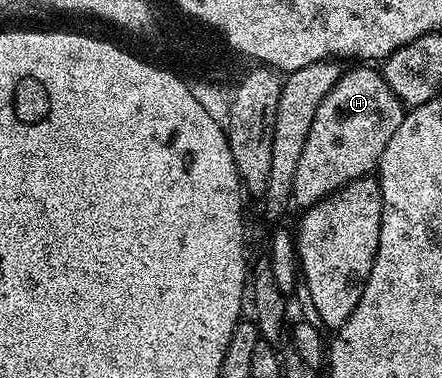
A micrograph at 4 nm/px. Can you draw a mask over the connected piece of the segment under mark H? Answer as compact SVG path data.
M351 66L348 70L340 71L339 77L335 85L329 90L329 94L325 94L325 98L321 98L321 106L317 106L317 114L313 114L313 126L309 126L309 138L305 138L305 146L301 150L301 158L297 161L297 170L293 173L293 190L291 191L291 200L293 204L299 207L299 210L312 208L319 200L324 200L326 196L332 196L338 188L344 188L350 180L356 180L362 176L374 173L379 167L379 159L385 150L385 146L389 146L389 138L393 138L393 134L397 131L397 126L401 126L405 115L405 105L399 100L397 94L393 92L389 84L383 77L382 71L375 66Z

